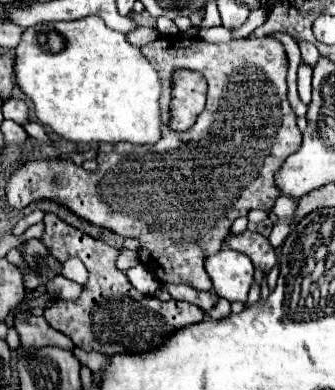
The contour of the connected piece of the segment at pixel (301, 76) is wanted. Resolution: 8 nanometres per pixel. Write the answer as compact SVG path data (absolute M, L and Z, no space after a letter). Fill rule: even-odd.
M305 62L299 64L297 84L299 84L299 96L301 96L303 104L309 104L309 100L311 100L311 68Z

